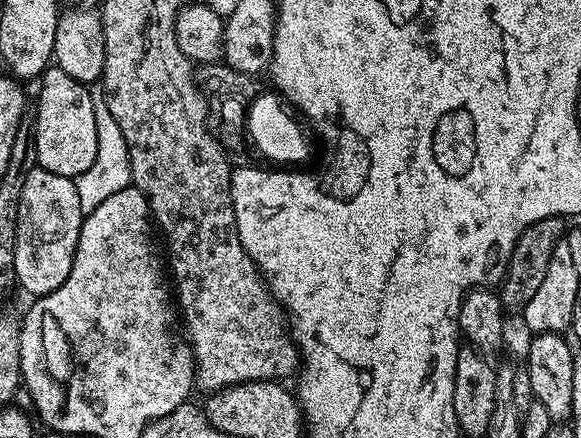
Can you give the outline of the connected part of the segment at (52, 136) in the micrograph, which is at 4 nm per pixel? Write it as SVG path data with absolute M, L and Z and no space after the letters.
M56 66L47 67L38 84L39 105L33 115L36 165L53 174L72 178L85 174L85 170L93 166L93 158L97 158L96 97L91 96L92 89Z

